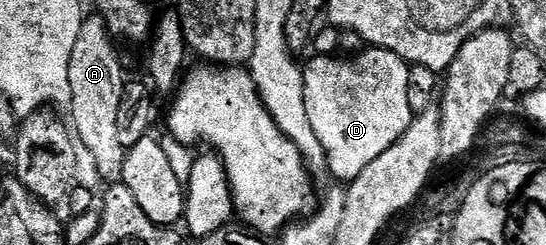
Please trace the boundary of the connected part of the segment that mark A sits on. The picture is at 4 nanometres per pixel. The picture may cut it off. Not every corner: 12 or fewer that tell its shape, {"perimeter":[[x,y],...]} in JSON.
{"perimeter":[[101,17],[71,52],[68,97],[80,145],[121,177],[125,74]]}

